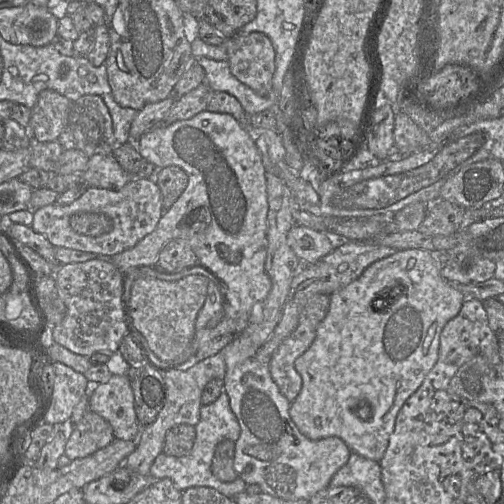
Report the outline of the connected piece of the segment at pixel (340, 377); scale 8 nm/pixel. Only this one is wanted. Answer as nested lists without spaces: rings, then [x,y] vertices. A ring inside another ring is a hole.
[[[411,248],[397,251],[390,256],[375,261],[356,280],[332,293],[329,297],[329,308],[325,318],[317,327],[315,339],[311,346],[294,363],[295,369],[302,378],[302,387],[298,396],[291,403],[289,409],[290,418],[298,430],[311,440],[336,436],[345,442],[351,452],[379,462],[384,455],[389,437],[394,430],[398,412],[405,401],[419,388],[426,375],[437,362],[440,334],[446,323],[459,313],[464,302],[464,295],[441,276],[438,257],[435,253]],[[361,401],[368,402],[372,408],[372,417],[368,420],[360,419],[354,411],[355,406]]]

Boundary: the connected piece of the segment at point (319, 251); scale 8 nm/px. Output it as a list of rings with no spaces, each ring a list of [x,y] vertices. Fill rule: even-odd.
[[[294,225],[287,235],[287,243],[303,265],[313,264],[329,254],[339,244],[340,237],[333,232],[321,232],[302,225]]]

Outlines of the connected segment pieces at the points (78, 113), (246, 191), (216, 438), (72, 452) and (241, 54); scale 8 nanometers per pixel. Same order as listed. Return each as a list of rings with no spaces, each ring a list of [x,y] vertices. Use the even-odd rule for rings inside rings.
[[[84,95],[71,102],[68,117],[68,130],[75,139],[75,148],[87,156],[112,154],[117,144],[113,134],[113,124],[109,110],[99,95]]]
[[[204,110],[198,114],[196,114],[194,117],[187,119],[187,120],[180,120],[180,121],[176,121],[172,124],[169,125],[158,125],[156,127],[154,127],[153,129],[151,129],[150,131],[148,131],[147,133],[143,134],[137,141],[134,141],[135,146],[137,148],[137,150],[139,151],[140,155],[147,161],[153,163],[158,169],[167,167],[167,166],[178,166],[181,169],[183,169],[186,174],[188,175],[188,184],[186,189],[184,190],[184,192],[180,195],[180,197],[174,202],[174,204],[170,207],[170,209],[164,211],[162,217],[160,218],[156,228],[149,233],[148,235],[146,235],[141,241],[139,241],[134,247],[124,250],[121,253],[115,254],[111,257],[97,257],[97,258],[107,258],[109,259],[110,262],[112,262],[122,273],[121,273],[121,280],[123,281],[123,283],[125,282],[125,277],[128,274],[132,274],[132,269],[137,268],[137,267],[141,267],[141,266],[154,266],[156,265],[159,253],[161,251],[161,249],[171,240],[173,239],[185,239],[189,242],[192,250],[194,251],[194,253],[196,254],[198,261],[195,263],[195,265],[197,267],[201,267],[204,269],[204,271],[210,273],[214,278],[217,278],[217,281],[220,283],[221,286],[221,293],[223,295],[223,304],[224,304],[224,316],[228,316],[232,319],[235,320],[236,322],[236,334],[241,333],[247,326],[252,309],[254,308],[254,306],[256,304],[261,304],[266,297],[268,296],[271,287],[272,287],[272,283],[271,283],[271,279],[268,276],[266,270],[265,270],[265,261],[266,261],[266,255],[267,255],[267,246],[268,246],[268,240],[267,240],[267,214],[268,214],[268,199],[267,199],[267,186],[266,186],[266,170],[263,166],[262,163],[262,158],[261,158],[261,153],[259,151],[259,149],[257,148],[254,140],[252,139],[252,136],[249,133],[248,128],[246,128],[244,125],[242,125],[241,123],[239,123],[232,115],[227,114],[227,113],[215,113],[215,112],[210,112],[208,110]]]
[[[225,389],[213,403],[201,406],[200,420],[195,425],[195,431],[195,442],[187,455],[174,457],[161,452],[151,465],[150,475],[157,479],[169,478],[175,488],[181,492],[190,487],[204,486],[214,488],[224,496],[233,499],[236,494],[245,491],[247,484],[240,477],[232,482],[223,482],[216,478],[211,471],[211,463],[217,444],[224,439],[235,442],[241,432],[238,420],[231,410],[229,397]]]
[[[88,410],[74,426],[64,454],[71,461],[84,458],[106,447],[114,439],[111,425],[98,414]]]
[[[261,32],[236,34],[224,42],[231,73],[260,96],[271,94],[275,72],[275,50]]]

